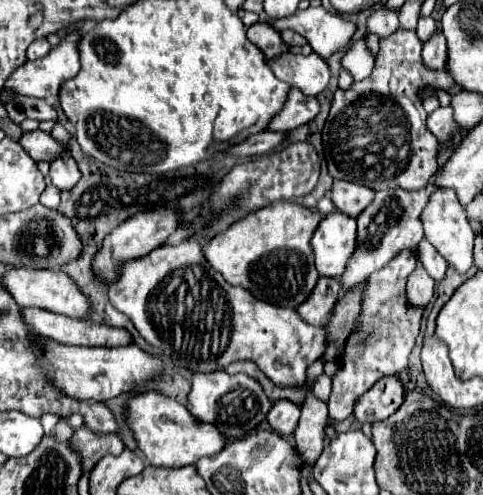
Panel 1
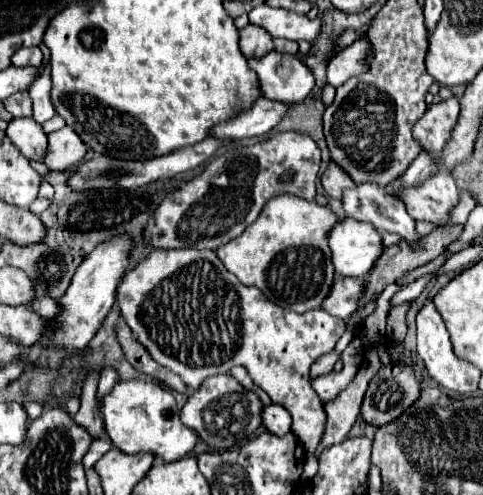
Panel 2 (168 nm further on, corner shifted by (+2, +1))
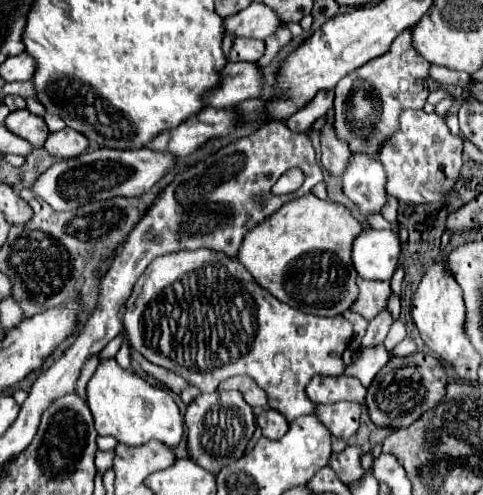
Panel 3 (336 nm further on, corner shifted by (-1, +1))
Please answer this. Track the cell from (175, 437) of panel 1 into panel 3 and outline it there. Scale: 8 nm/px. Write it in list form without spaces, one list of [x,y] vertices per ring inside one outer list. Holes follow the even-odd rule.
[[[101,358],[99,360],[95,374],[87,382],[87,404],[89,404],[89,410],[91,410],[93,420],[95,420],[95,430],[101,436],[115,436],[123,444],[139,446],[139,444],[149,442],[149,440],[159,440],[159,442],[167,444],[169,448],[173,448],[183,438],[183,418],[179,414],[175,400],[169,396],[169,392],[151,386],[143,378],[139,378],[133,370],[123,370],[115,362],[115,358]]]

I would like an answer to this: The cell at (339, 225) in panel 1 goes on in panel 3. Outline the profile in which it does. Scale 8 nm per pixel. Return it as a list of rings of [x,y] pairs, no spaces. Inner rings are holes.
[[[363,230],[355,238],[353,264],[365,280],[391,280],[401,260],[401,240],[393,230]]]

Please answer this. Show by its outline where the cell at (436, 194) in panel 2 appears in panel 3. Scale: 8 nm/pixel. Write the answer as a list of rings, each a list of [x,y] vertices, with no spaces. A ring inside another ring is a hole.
[[[403,110],[399,116],[399,130],[391,134],[379,148],[379,162],[383,164],[385,174],[387,174],[387,184],[385,184],[387,194],[411,206],[441,200],[445,192],[449,192],[459,178],[461,166],[463,166],[461,152],[463,152],[463,136],[453,136],[441,116],[437,116],[435,112],[425,114],[423,110]]]

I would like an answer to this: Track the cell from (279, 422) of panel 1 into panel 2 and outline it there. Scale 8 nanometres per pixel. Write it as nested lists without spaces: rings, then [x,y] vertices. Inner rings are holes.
[[[280,404],[266,406],[262,410],[262,422],[276,436],[284,436],[286,432],[290,432],[290,426],[292,426],[292,418],[290,418],[288,410],[284,410],[284,406],[280,406]]]

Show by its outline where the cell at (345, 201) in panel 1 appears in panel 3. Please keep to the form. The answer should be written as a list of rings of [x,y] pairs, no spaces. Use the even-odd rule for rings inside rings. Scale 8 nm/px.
[[[333,108],[327,110],[325,114],[325,126],[319,130],[321,132],[321,164],[331,172],[331,174],[343,174],[347,166],[347,156],[351,156],[347,142],[337,138],[335,128],[333,128]]]

